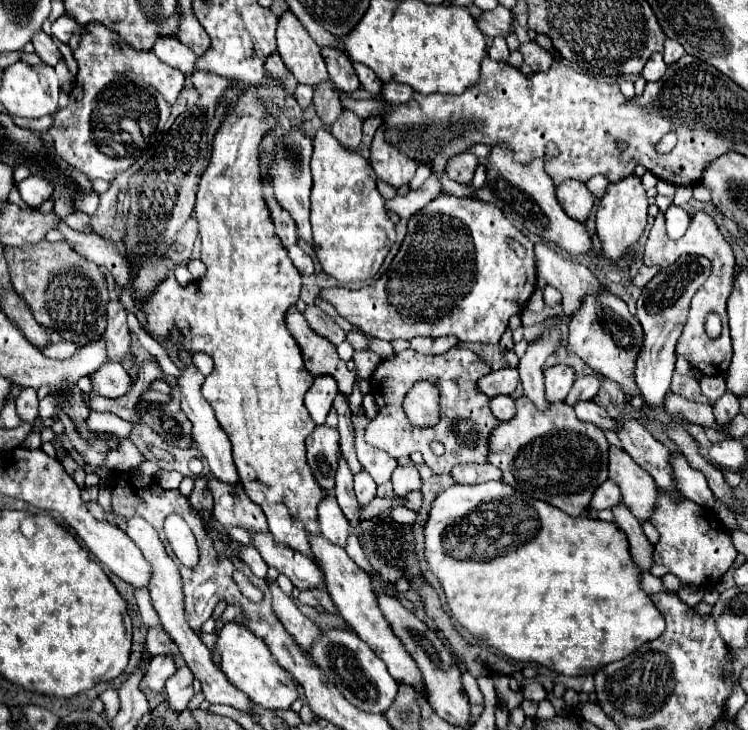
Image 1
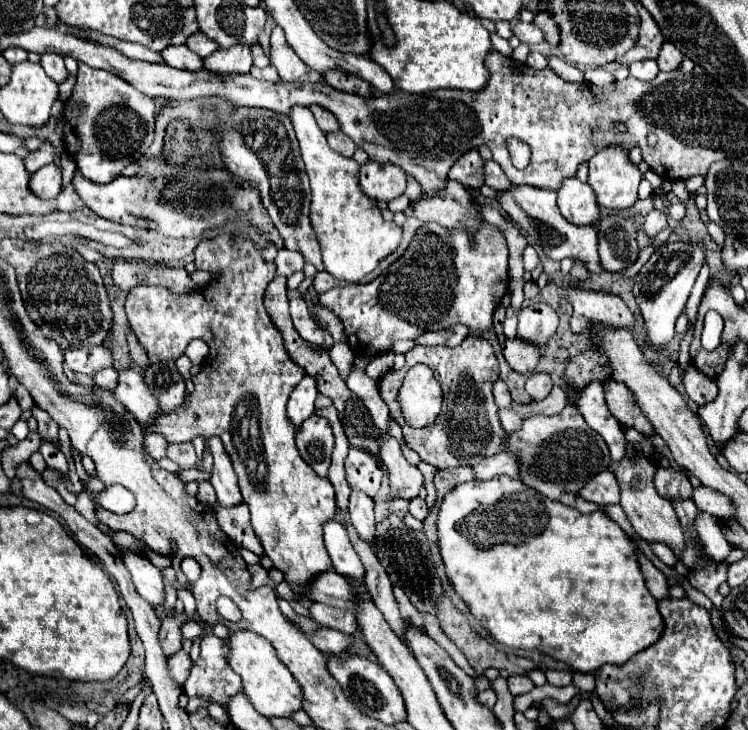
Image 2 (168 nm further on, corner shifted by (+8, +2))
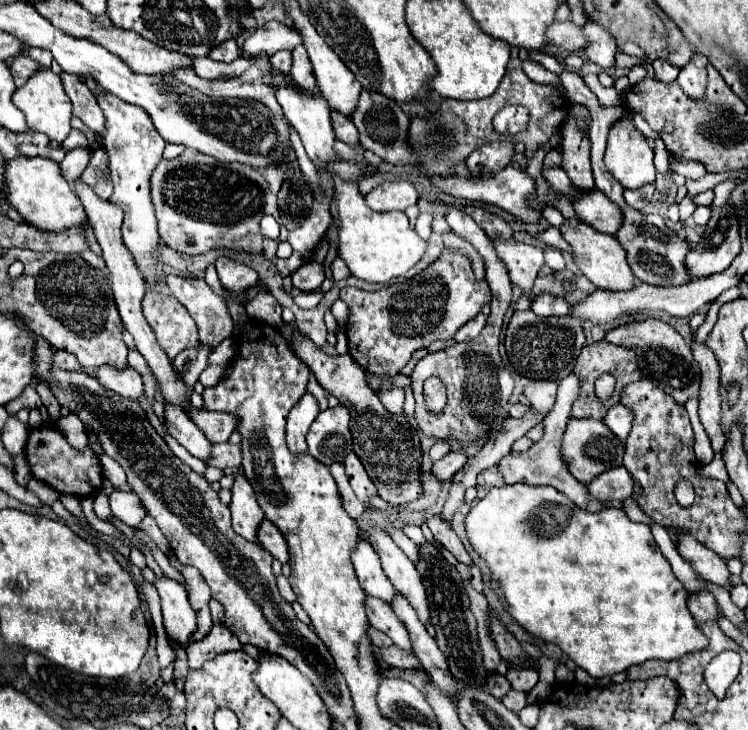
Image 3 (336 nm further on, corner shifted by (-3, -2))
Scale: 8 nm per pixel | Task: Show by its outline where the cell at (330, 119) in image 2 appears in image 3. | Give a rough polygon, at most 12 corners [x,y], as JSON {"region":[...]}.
{"region":[[332,111],[336,139],[358,145],[358,129]]}

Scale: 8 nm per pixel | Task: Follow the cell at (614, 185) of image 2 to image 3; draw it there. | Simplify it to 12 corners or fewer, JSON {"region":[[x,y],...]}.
{"region":[[632,121],[612,123],[604,163],[622,187],[656,179]]}

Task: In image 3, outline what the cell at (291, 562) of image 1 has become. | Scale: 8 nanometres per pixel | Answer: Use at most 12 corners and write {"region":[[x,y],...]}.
{"region":[[366,597],[374,629],[390,635],[394,645],[412,651],[406,625],[382,599]]}

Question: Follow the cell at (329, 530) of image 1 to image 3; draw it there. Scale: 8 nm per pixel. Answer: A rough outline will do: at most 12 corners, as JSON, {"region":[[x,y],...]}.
{"region":[[360,541],[352,553],[358,581],[368,595],[390,605],[396,589],[380,557]]}

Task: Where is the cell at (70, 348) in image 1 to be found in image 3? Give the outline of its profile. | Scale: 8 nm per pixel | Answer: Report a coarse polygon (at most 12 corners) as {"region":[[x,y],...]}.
{"region":[[100,367],[98,381],[114,393],[138,401],[142,377],[132,367]]}

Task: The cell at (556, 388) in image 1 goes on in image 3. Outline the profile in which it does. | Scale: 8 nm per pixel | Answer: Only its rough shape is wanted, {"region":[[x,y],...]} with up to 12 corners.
{"region":[[530,381],[524,397],[540,415],[556,401],[554,381]]}

